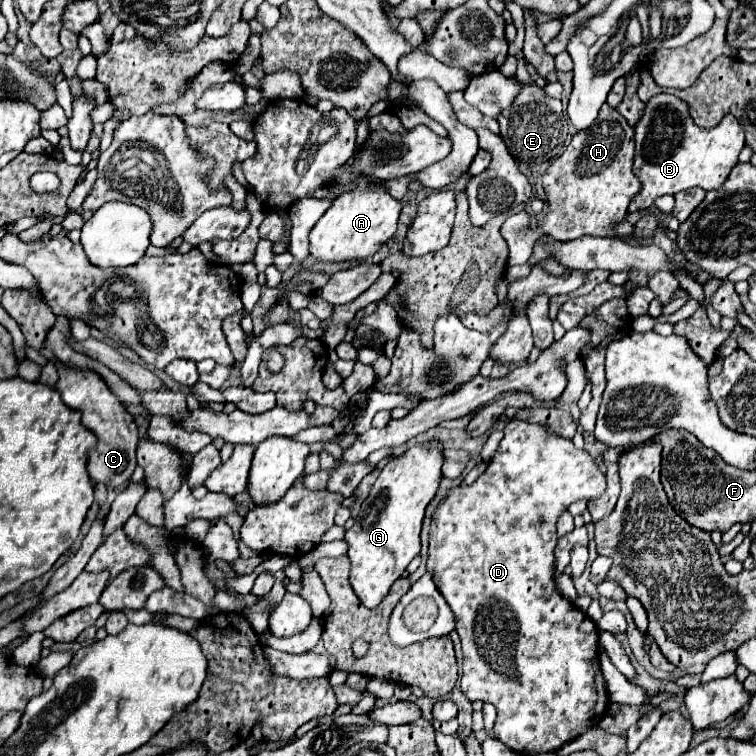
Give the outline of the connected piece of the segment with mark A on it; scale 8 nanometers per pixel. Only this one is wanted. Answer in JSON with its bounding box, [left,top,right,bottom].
[309,178,401,262]

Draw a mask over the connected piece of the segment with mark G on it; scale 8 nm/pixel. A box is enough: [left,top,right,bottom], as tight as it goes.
[345,442,443,608]

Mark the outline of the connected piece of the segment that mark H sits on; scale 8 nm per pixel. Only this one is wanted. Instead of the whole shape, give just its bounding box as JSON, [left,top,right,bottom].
[543,104,641,236]

